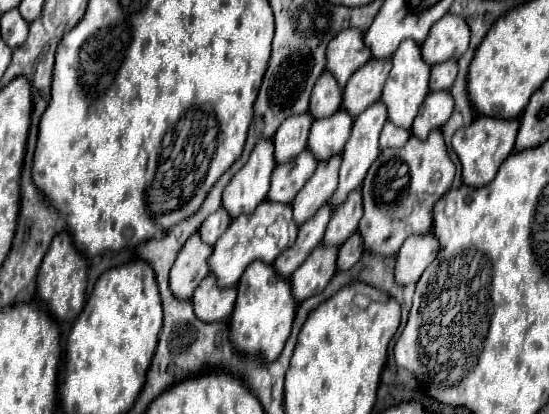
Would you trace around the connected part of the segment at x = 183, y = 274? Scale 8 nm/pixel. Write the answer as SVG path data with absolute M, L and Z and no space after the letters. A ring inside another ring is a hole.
M193 234L185 246L181 248L173 268L171 268L171 292L175 298L191 300L193 290L199 286L199 282L209 274L209 256L213 248L203 244L199 234Z

